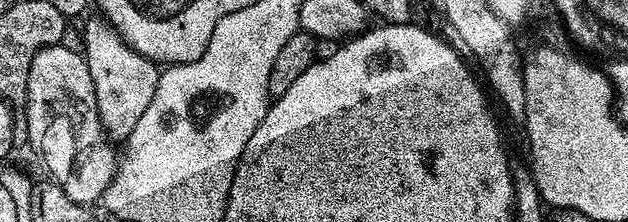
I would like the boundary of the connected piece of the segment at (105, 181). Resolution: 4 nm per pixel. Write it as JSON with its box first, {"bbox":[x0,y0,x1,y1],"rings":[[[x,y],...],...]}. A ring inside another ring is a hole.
{"bbox":[24,43,120,205],"rings":[[[60,43],[39,49],[28,72],[24,117],[28,120],[29,147],[34,148],[39,162],[46,167],[45,175],[59,184],[72,202],[97,205],[118,170],[120,156],[117,151],[114,153],[115,145],[102,129],[100,114],[96,110],[96,86],[92,86],[92,74],[83,53],[66,50]]]}

